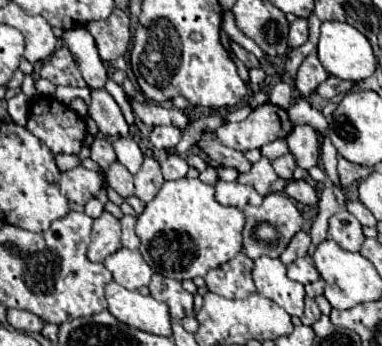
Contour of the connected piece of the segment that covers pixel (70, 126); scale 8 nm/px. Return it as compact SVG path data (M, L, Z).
M40 95L32 101L26 125L54 155L78 155L86 137L84 119L54 97Z

